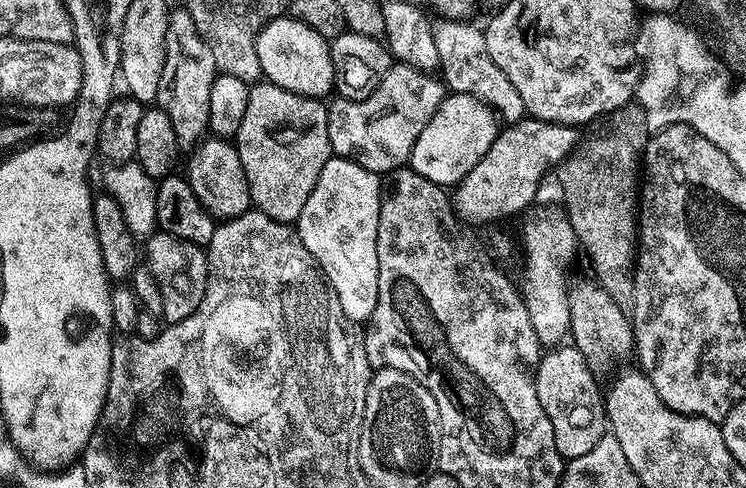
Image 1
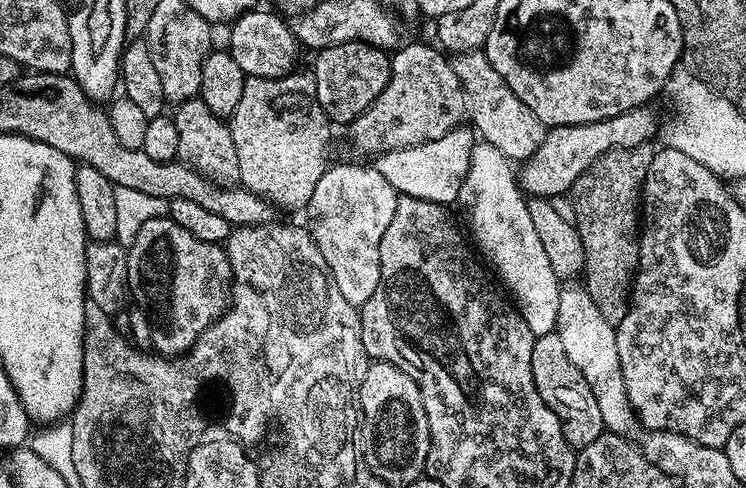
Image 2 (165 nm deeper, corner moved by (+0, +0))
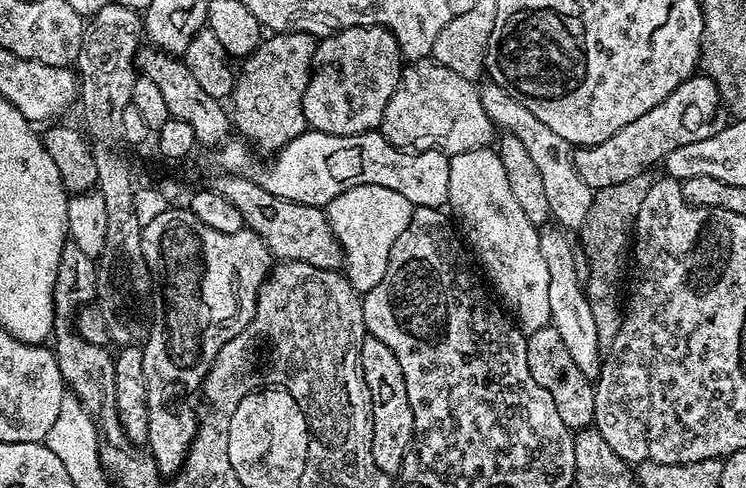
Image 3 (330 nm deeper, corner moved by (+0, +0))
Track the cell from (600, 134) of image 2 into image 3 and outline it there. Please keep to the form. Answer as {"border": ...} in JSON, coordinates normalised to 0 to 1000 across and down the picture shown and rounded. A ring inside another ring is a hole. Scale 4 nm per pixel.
{"border":[[[930,152],[920,168],[909,174],[897,197],[887,201],[887,209],[877,217],[877,225],[866,225],[861,242],[850,242],[850,250],[834,258],[828,275],[812,283],[812,291],[773,301],[769,311],[772,346],[777,363],[795,389],[812,381],[828,381],[828,373],[845,373],[845,365],[865,359],[873,336],[883,338],[891,320],[909,307],[909,299],[925,299],[925,291],[941,291],[941,283],[952,283],[962,275],[973,258],[971,238],[973,240],[973,230],[968,219],[962,176],[957,176],[957,168],[949,156]]]}

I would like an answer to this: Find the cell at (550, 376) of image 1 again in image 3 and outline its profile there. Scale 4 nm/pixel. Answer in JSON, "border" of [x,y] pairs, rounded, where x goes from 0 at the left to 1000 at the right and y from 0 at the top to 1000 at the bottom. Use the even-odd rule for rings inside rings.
{"border":[[[739,668],[727,676],[706,682],[708,707],[705,709],[705,750],[710,750],[710,766],[716,766],[716,783],[743,816],[743,834],[753,855],[753,865],[768,881],[790,875],[796,863],[796,807],[799,797],[795,781],[775,748],[769,734],[764,734],[764,717],[759,717],[759,701],[753,701],[753,684]]]}

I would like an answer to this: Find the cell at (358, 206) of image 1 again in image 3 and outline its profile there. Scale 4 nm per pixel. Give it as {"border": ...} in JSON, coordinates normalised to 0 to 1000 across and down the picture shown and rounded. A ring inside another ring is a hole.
{"border":[[[475,377],[437,420],[441,463],[461,514],[458,557],[473,594],[487,602],[512,578],[512,561],[517,561],[523,537],[523,512],[534,480],[550,463],[554,432],[555,422],[534,389],[500,377]]]}

